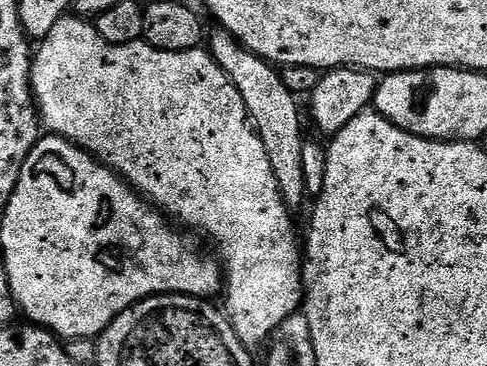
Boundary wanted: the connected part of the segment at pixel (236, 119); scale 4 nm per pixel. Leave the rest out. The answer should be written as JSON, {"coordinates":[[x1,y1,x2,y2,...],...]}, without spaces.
{"coordinates":[[77,16,62,18,46,38,41,39,42,46,33,51,30,63,30,87,34,90,34,101,38,107,38,116,43,127,46,126,51,135,66,138,74,142,82,150,94,155,99,162,105,162,110,169,122,175,143,198,149,200,157,209,165,212,171,219,179,218,183,227,191,231,203,230,218,245,217,257,224,271,224,304,222,303,230,327,236,332,241,343,249,350,256,350,274,331,282,326,287,318,301,309,304,296,302,284,302,254,291,217,289,206,282,200,282,193,276,184,276,176,272,172,272,164,268,164,268,152,264,152,264,144,260,140,250,114,246,111,240,92,236,92,236,84,223,72,220,64,205,49,185,50,184,52,168,52,157,50,143,40,132,44,108,44,98,35,97,25]]}

